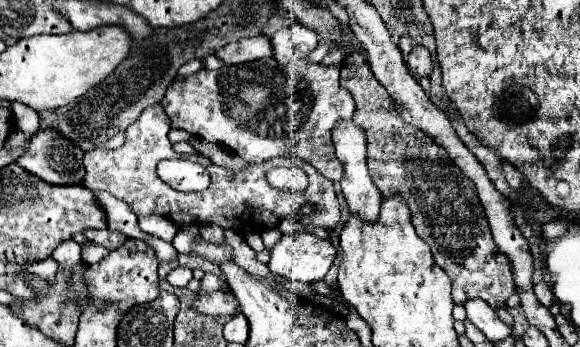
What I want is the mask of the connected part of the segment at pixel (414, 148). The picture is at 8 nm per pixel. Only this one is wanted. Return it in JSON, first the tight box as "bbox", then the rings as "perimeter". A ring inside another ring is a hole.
{"bbox":[341,51,515,311],"perimeter":[[[353,51],[351,55],[345,57],[345,61],[341,65],[341,87],[345,87],[355,99],[357,109],[355,109],[353,121],[359,127],[363,127],[365,137],[367,137],[367,165],[369,165],[373,183],[385,197],[401,195],[401,199],[409,205],[417,235],[431,247],[435,263],[449,275],[449,279],[453,283],[455,305],[463,305],[469,299],[479,297],[495,311],[505,307],[505,301],[515,293],[513,275],[509,273],[509,263],[505,263],[505,255],[501,255],[493,247],[493,239],[489,235],[489,225],[487,225],[483,207],[479,203],[477,191],[473,187],[473,181],[467,179],[461,171],[457,171],[457,167],[453,167],[449,155],[445,151],[441,151],[441,147],[437,147],[433,143],[433,139],[429,139],[429,135],[425,135],[417,127],[407,125],[401,119],[401,115],[397,115],[393,99],[389,97],[387,89],[375,79],[365,55]]]}

